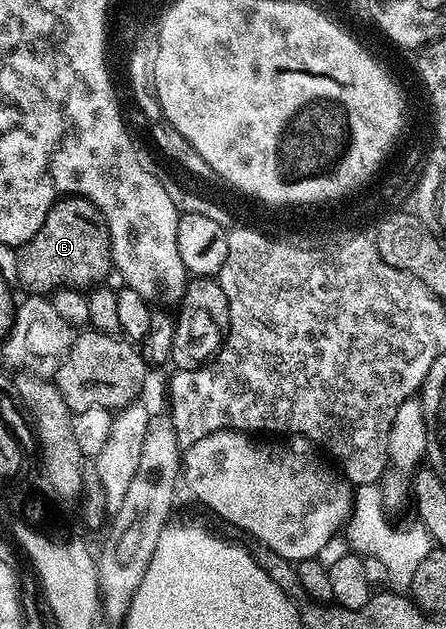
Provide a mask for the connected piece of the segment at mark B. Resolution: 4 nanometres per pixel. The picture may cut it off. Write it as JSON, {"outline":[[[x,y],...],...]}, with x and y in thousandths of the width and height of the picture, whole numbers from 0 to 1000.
{"outline":[[[179,312],[123,316],[99,359],[40,401],[40,445],[67,467],[103,467],[132,458],[202,461],[251,439],[247,366],[213,324]]]}

